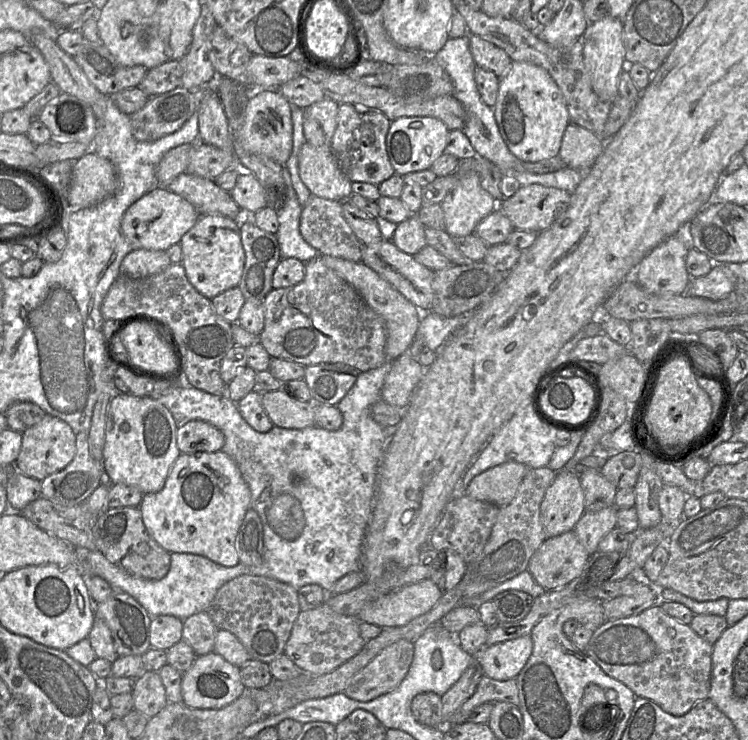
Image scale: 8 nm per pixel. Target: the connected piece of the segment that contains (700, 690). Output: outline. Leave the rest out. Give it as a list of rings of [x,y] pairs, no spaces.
[[[661,603],[637,615],[607,620],[594,631],[584,652],[608,676],[630,688],[636,697],[650,699],[673,716],[683,716],[696,703],[709,699],[713,645],[697,635],[690,625],[666,614]]]

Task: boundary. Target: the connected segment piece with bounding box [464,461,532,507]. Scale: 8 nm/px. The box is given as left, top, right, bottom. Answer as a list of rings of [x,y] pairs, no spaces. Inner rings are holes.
[[[515,461],[504,462],[475,476],[464,494],[499,507],[508,505],[530,469],[532,468]]]

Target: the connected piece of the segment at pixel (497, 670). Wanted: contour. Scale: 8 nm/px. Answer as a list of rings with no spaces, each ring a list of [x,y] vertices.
[[[530,635],[486,645],[471,654],[483,675],[495,680],[514,679],[527,663],[533,650]]]

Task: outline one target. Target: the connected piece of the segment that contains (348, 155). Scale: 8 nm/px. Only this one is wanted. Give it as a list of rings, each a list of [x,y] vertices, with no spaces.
[[[339,104],[337,128],[329,144],[341,170],[352,182],[380,185],[395,174],[386,148],[390,123],[379,110],[353,104]]]

